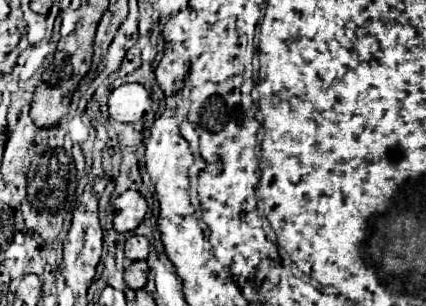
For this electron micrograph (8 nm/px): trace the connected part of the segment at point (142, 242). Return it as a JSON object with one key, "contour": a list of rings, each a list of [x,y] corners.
{"contour":[[[131,235],[125,241],[125,257],[129,261],[139,261],[139,259],[147,259],[149,255],[149,241],[145,237],[139,235]]]}

